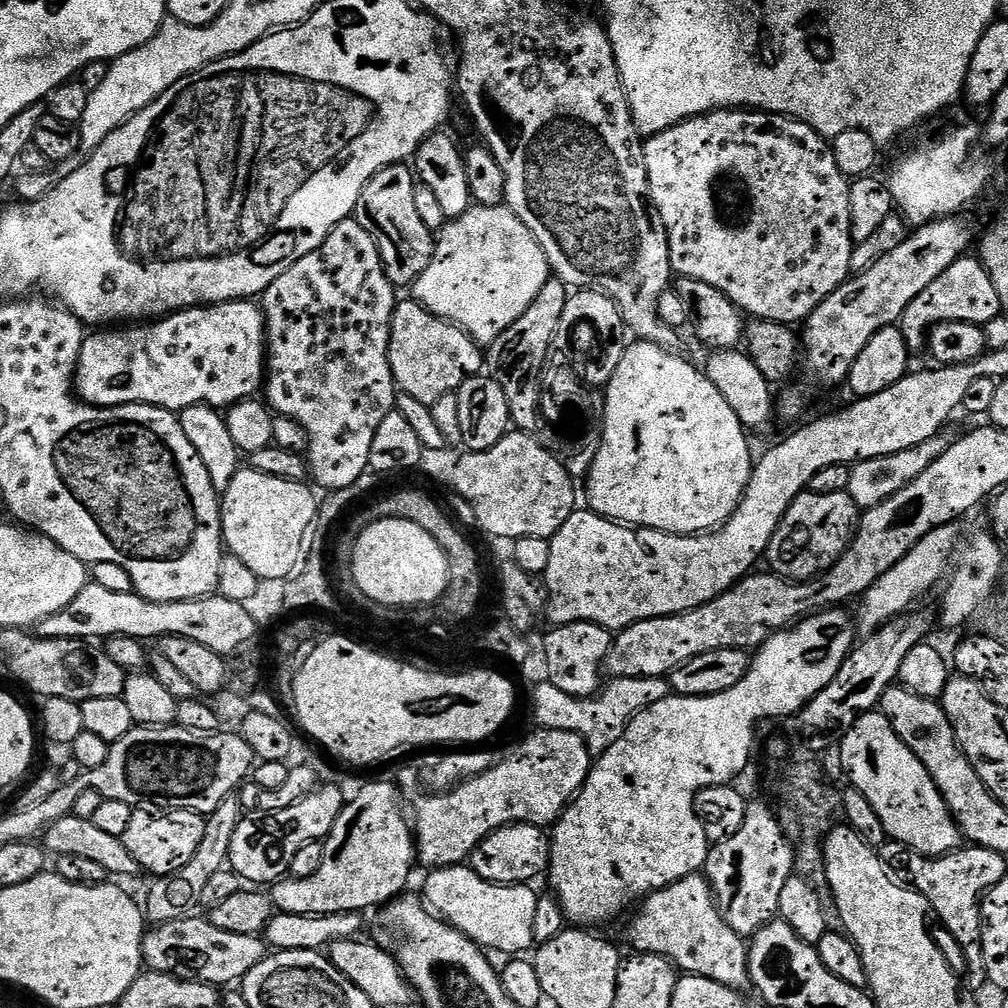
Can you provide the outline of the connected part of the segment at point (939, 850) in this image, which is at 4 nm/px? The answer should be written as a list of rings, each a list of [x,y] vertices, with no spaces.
[[[879,710],[858,717],[854,726],[839,741],[838,747],[848,767],[851,787],[866,794],[866,802],[874,806],[874,814],[882,818],[885,833],[895,843],[904,844],[926,857],[946,856],[961,847],[960,828],[926,766],[894,734],[890,722]]]

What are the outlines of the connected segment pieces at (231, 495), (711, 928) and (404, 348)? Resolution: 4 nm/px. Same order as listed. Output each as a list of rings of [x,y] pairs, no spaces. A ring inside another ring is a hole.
[[[244,466],[234,474],[230,486],[223,489],[220,527],[227,551],[246,562],[261,582],[287,581],[301,563],[306,548],[304,535],[318,520],[318,496],[308,486],[299,480],[283,480]]]
[[[707,875],[687,876],[650,893],[639,901],[632,914],[628,940],[637,953],[664,956],[681,973],[705,976],[714,982],[722,982],[722,986],[737,990],[749,987],[748,944],[745,937],[734,934],[724,921]]]
[[[411,298],[401,299],[392,315],[388,357],[397,389],[429,406],[438,402],[442,394],[459,390],[472,376],[481,375],[486,364],[481,345],[467,332],[438,318]]]

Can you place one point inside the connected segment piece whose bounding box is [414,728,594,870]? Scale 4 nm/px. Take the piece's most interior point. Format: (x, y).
(534, 784)

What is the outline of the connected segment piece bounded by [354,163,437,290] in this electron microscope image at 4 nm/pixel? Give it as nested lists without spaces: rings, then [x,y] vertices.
[[[407,163],[386,166],[382,170],[378,170],[378,174],[374,174],[374,178],[370,178],[370,182],[366,182],[354,213],[354,219],[360,223],[362,230],[366,230],[374,238],[384,263],[384,273],[388,275],[393,286],[400,290],[407,289],[418,279],[422,272],[430,266],[436,253],[437,237],[428,229],[426,222],[422,222],[422,217],[419,216],[414,202],[417,183],[418,177]]]

